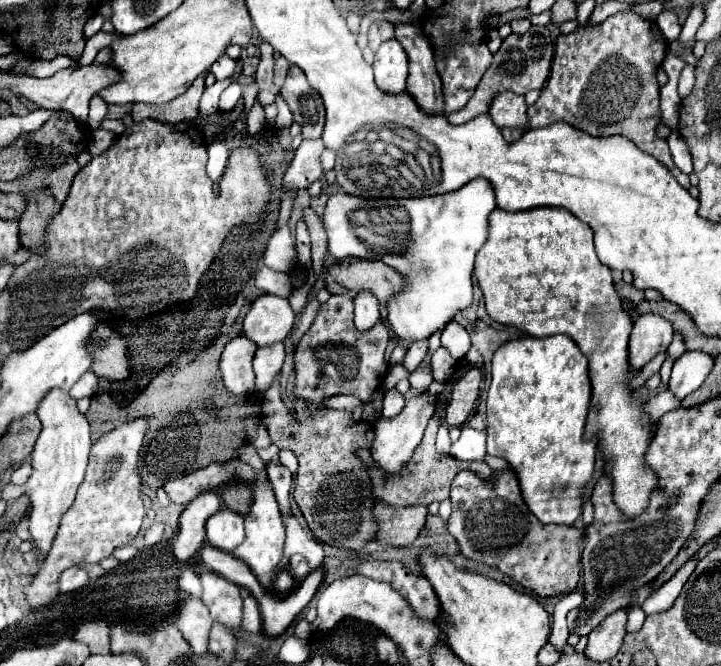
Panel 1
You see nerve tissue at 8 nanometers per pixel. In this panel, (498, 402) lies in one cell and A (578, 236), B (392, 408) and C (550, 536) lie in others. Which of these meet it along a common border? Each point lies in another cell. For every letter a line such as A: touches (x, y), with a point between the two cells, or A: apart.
A: touches (589, 376)
B: apart
C: touches (530, 509)

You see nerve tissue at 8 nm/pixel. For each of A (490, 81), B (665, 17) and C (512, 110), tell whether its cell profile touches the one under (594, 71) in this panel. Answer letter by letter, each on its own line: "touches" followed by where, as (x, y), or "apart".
A: touches (550, 65)
B: touches (661, 32)
C: touches (527, 117)

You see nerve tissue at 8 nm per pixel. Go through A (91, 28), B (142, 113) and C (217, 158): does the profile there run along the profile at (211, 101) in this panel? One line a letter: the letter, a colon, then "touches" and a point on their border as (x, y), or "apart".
A: apart
B: touches (199, 102)
C: apart

